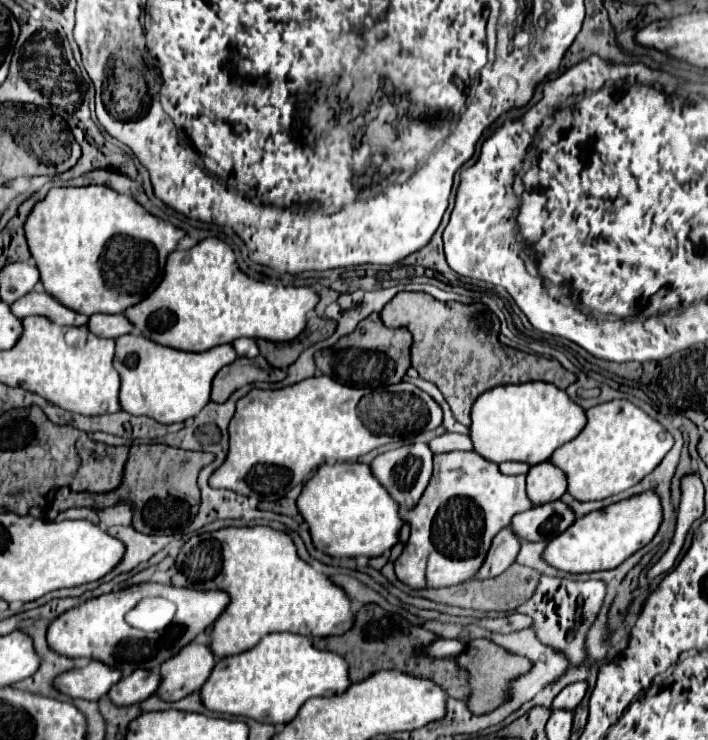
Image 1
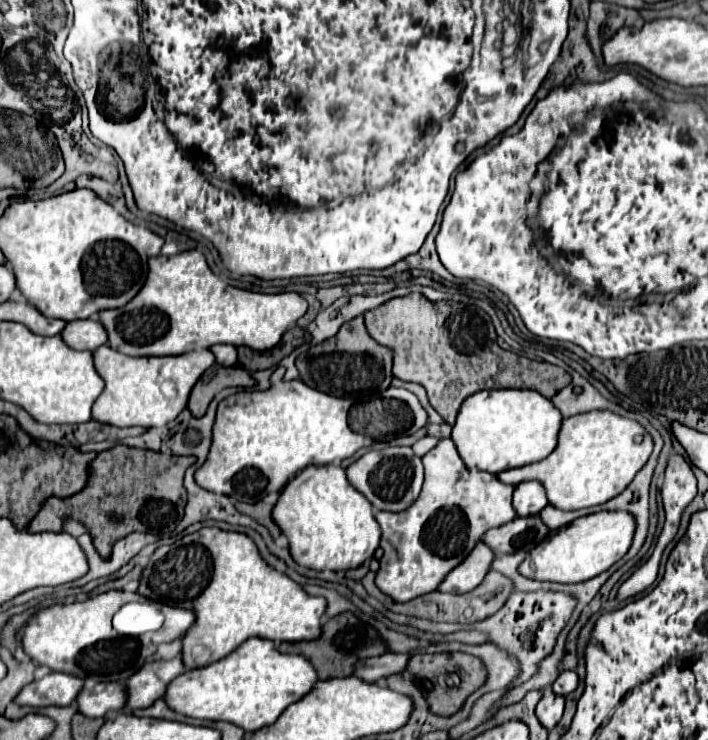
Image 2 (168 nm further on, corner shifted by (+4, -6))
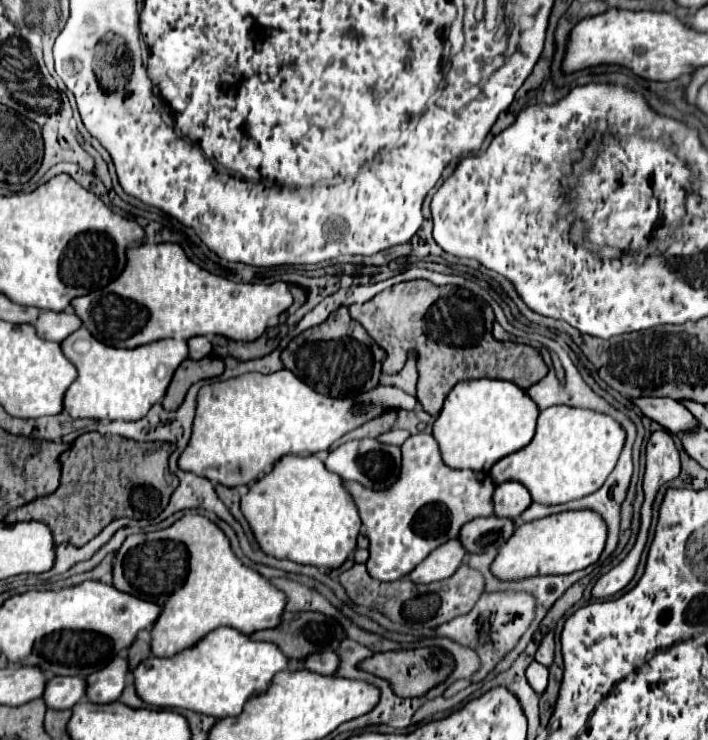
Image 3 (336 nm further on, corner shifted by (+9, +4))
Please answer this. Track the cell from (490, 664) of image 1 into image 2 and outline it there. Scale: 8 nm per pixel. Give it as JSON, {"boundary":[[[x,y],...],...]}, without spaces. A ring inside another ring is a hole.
{"boundary":[[[442,652],[442,654],[414,654],[408,660],[406,674],[412,676],[412,682],[422,690],[422,694],[428,700],[430,712],[438,716],[450,716],[454,714],[468,694],[472,694],[476,688],[480,688],[486,680],[486,668],[484,664],[464,652]]]}

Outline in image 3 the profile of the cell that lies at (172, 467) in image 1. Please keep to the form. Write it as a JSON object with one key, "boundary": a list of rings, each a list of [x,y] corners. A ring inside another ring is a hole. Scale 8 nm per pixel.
{"boundary":[[[99,432],[83,434],[61,454],[61,486],[53,494],[9,512],[5,522],[37,520],[49,524],[57,544],[71,542],[83,546],[117,518],[157,518],[179,484],[177,476],[169,472],[169,454],[173,450],[175,446],[165,442],[135,442]]]}

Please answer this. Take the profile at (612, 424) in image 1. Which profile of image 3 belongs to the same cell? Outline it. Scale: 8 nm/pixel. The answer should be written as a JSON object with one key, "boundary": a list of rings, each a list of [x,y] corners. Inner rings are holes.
{"boundary":[[[551,406],[541,410],[537,420],[537,436],[521,452],[501,458],[491,476],[497,484],[517,480],[531,492],[533,502],[539,504],[565,504],[587,494],[597,492],[621,456],[625,446],[623,426],[601,412],[571,406]]]}

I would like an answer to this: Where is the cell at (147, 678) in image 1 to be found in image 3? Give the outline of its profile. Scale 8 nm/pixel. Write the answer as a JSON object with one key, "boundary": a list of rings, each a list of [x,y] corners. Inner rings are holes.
{"boundary":[[[55,676],[49,680],[45,690],[45,704],[49,708],[67,710],[73,708],[87,696],[87,680],[81,676]]]}

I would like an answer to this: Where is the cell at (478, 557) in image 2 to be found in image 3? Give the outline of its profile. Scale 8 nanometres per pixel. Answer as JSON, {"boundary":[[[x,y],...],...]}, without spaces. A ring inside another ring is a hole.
{"boundary":[[[449,540],[449,544],[443,544],[435,552],[431,552],[411,574],[409,578],[415,584],[431,584],[445,578],[451,578],[457,568],[461,566],[467,550],[459,540]]]}

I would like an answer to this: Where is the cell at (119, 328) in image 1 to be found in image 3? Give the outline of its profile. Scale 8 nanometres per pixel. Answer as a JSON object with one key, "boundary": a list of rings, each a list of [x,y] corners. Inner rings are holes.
{"boundary":[[[68,306],[63,312],[41,310],[41,316],[37,318],[35,328],[41,338],[63,342],[69,334],[81,328],[81,318],[75,314],[72,306]]]}

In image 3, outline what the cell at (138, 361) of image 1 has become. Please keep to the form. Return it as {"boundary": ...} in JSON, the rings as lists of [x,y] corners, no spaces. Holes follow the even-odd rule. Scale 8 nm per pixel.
{"boundary":[[[87,328],[73,332],[63,340],[63,352],[77,366],[79,376],[71,384],[69,394],[65,396],[65,412],[73,418],[97,418],[97,420],[141,420],[147,416],[149,408],[163,400],[169,378],[159,380],[157,368],[167,366],[169,372],[175,372],[183,360],[189,358],[189,346],[185,340],[157,340],[153,344],[121,350],[107,346],[91,336]],[[75,342],[89,342],[85,352],[75,350]]]}

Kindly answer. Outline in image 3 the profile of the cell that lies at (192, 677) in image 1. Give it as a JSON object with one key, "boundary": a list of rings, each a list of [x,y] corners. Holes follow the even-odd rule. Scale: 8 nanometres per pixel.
{"boundary":[[[117,658],[107,664],[103,670],[93,672],[87,676],[89,680],[89,700],[95,704],[109,704],[119,700],[121,692],[125,690],[125,676],[129,674],[129,660]]]}

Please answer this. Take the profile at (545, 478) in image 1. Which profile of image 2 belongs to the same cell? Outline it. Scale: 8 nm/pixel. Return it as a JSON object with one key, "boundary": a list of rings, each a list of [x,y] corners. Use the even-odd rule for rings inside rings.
{"boundary":[[[528,480],[528,482],[518,484],[518,486],[514,488],[512,506],[514,506],[514,512],[516,512],[518,516],[522,516],[522,518],[540,514],[540,512],[548,506],[546,492],[544,492],[544,488],[540,486],[540,482]]]}

